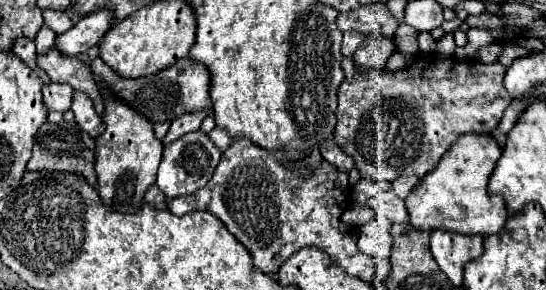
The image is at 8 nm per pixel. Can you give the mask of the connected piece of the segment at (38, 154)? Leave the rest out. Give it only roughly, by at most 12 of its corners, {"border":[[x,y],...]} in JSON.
{"border":[[70,122],[42,124],[28,172],[80,172],[96,186],[96,140]]}

